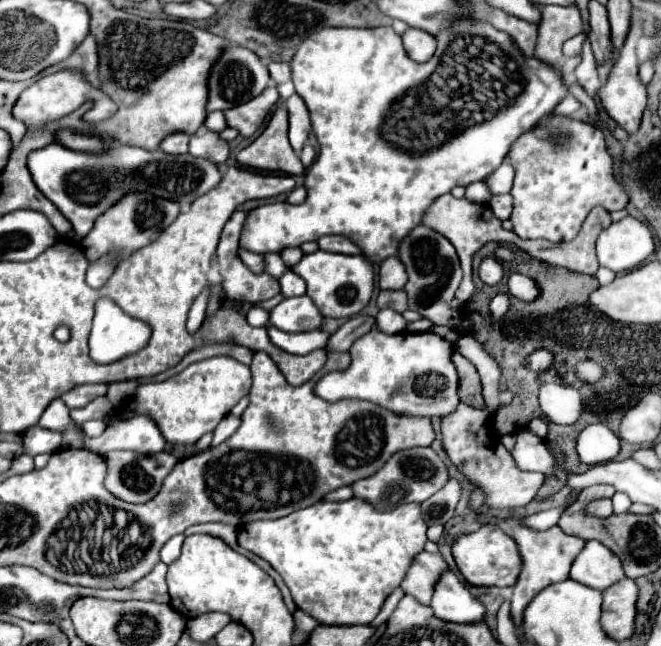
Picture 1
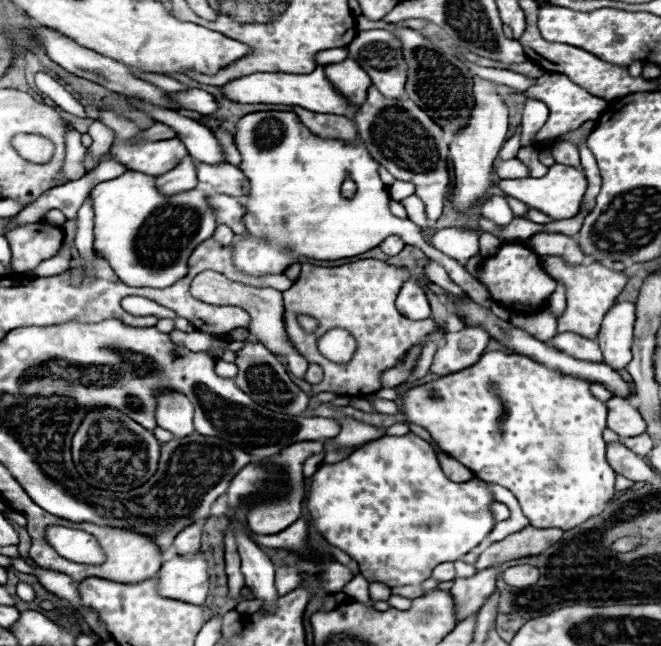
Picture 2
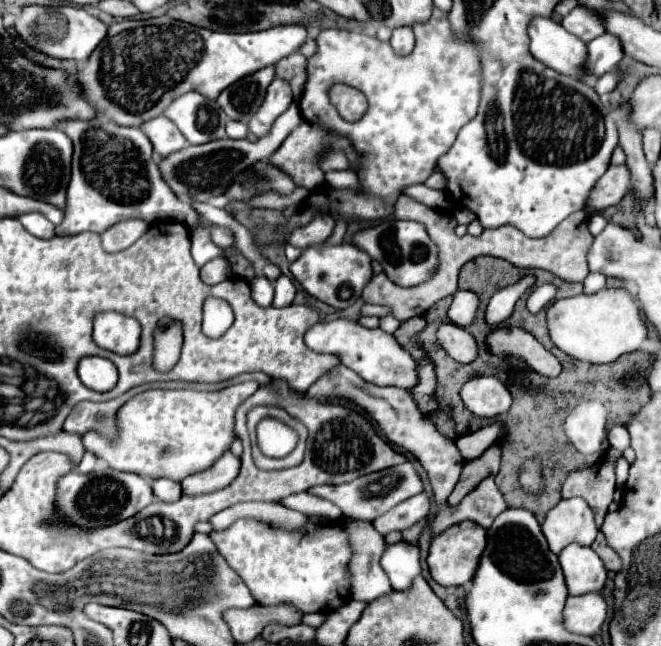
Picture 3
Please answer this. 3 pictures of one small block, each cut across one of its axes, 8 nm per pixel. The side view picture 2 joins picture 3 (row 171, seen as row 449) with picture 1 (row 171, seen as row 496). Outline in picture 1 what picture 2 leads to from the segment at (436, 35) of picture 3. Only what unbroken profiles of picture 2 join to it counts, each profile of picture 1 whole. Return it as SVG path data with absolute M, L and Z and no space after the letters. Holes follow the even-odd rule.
M458 18L458 20L450 22L450 26L446 30L442 30L442 34L438 38L436 54L424 64L416 64L414 60L408 58L408 54L404 52L404 46L402 46L402 38L390 26L362 28L362 30L322 28L322 30L316 30L314 34L310 34L310 38L306 38L306 42L302 42L302 46L298 46L296 56L292 58L292 74L294 74L296 92L302 96L302 100L306 102L306 106L310 110L312 130L320 142L320 154L304 178L304 188L306 188L308 196L298 206L276 202L264 204L260 208L252 210L246 220L246 226L242 230L240 246L246 250L252 250L252 252L280 252L288 246L300 246L308 240L318 240L320 236L326 236L326 234L342 234L342 236L354 240L354 244L360 246L362 254L370 262L376 262L376 264L384 262L390 256L398 256L400 242L422 222L424 212L438 196L448 194L454 186L468 186L468 184L492 174L504 162L510 146L518 140L518 136L524 134L526 130L532 130L544 114L552 112L554 106L564 98L564 94L568 90L568 86L560 78L558 70L554 70L552 66L548 66L536 58L524 58L524 54L520 54L520 50L514 46L512 38L506 32L494 30L494 26L490 26L486 22L474 24L468 18ZM460 102L468 102L468 104L464 104L464 108L460 108L458 106ZM386 114L388 114L388 126L386 126Z

